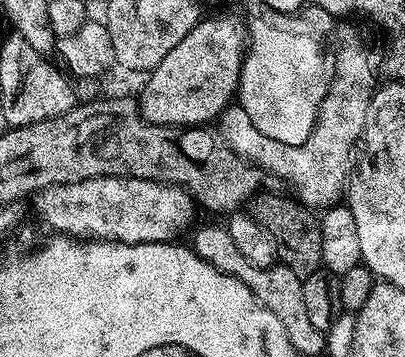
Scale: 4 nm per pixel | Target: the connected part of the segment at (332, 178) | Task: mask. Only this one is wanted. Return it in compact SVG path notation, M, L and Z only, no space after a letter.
M339 29L336 34L338 50L336 46L334 79L320 104L312 136L308 136L304 144L285 146L276 140L268 140L268 136L256 132L244 108L237 104L227 107L220 119L220 133L239 158L245 158L267 175L275 174L276 177L283 178L295 190L293 193L303 206L318 212L339 205L343 201L346 183L352 173L350 153L353 150L355 153L362 132L366 128L368 108L376 89L374 70L370 67L365 44L358 39L356 31L341 30Z

